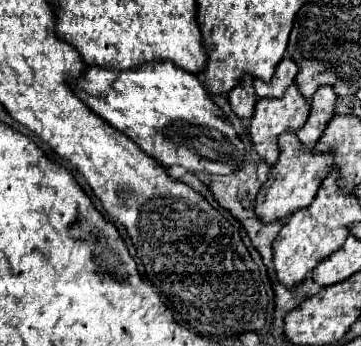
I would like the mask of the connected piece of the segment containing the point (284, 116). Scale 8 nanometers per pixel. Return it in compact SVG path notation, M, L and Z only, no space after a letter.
M291 85L285 95L281 99L259 99L255 105L255 113L251 119L251 129L249 129L249 137L253 143L255 153L259 155L259 159L263 163L267 163L269 167L273 167L277 163L279 157L279 145L277 145L277 137L285 131L299 131L309 115L309 103L307 99L297 91L297 85Z

